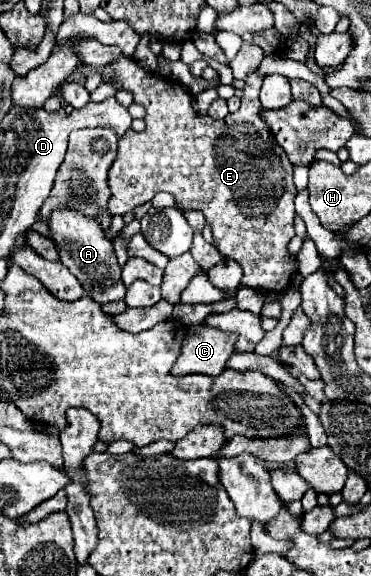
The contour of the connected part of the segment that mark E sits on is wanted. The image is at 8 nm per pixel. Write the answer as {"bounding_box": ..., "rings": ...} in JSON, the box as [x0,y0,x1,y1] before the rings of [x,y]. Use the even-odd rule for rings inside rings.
{"bounding_box":[107,57,299,293],"rings":[[[121,57],[109,67],[117,73],[117,81],[113,81],[113,85],[117,89],[131,91],[135,95],[135,103],[147,109],[145,131],[127,131],[119,139],[117,159],[111,165],[107,177],[111,189],[111,199],[107,203],[109,213],[125,215],[135,207],[151,201],[153,195],[157,195],[159,191],[167,191],[175,195],[179,209],[197,209],[205,215],[205,219],[213,227],[217,251],[223,257],[233,259],[241,265],[245,287],[273,293],[281,293],[283,289],[287,289],[291,277],[299,271],[297,257],[293,257],[287,249],[289,241],[295,237],[293,199],[297,195],[297,189],[293,185],[291,161],[285,157],[285,151],[277,145],[277,141],[273,141],[273,133],[269,133],[265,121],[261,121],[263,109],[259,105],[259,89],[263,75],[257,75],[257,71],[249,73],[241,95],[243,103],[237,113],[229,113],[225,119],[211,119],[209,115],[201,117],[193,111],[191,95],[179,83],[171,83],[171,79],[145,71],[133,59]]]}

